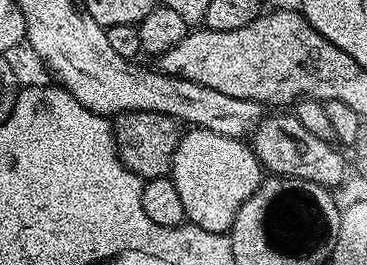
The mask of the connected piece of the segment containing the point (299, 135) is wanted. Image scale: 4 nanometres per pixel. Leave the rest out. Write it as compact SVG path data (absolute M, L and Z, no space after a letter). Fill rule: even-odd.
M265 114L259 125L250 132L250 146L253 153L259 157L261 168L272 175L314 181L314 185L329 189L336 189L346 178L344 159L340 156L341 148L314 137L314 133L308 132L299 123L295 114Z

